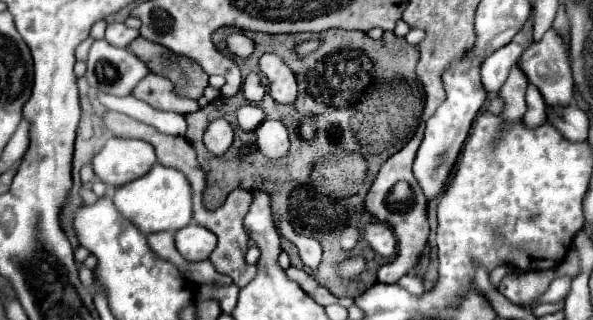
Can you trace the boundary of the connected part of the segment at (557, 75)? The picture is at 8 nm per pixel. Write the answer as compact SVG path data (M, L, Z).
M548 30L544 34L544 38L540 42L534 42L532 46L528 46L520 58L520 68L524 70L526 78L530 84L534 84L544 100L552 106L566 106L566 104L572 104L572 86L574 86L574 80L572 80L572 70L568 68L568 54L566 54L568 46L566 46L566 38L558 36L556 30Z

